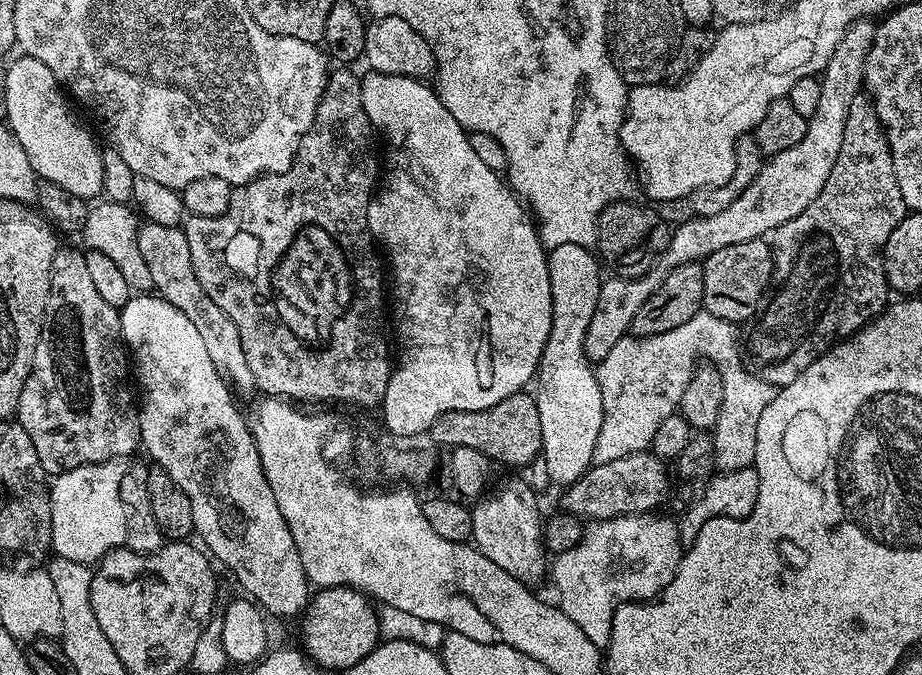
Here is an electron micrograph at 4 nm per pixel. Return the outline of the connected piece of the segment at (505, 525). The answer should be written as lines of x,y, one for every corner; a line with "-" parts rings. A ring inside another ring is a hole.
508,480
504,486
497,492
496,496
491,494
475,501
471,509
472,514
472,538
471,543
482,555
490,558
494,566
502,566
506,574
518,578
524,584
536,586
540,579
546,576
546,549
542,539
542,518
540,512
536,509
536,500
532,497
532,488
528,484
523,484
520,480

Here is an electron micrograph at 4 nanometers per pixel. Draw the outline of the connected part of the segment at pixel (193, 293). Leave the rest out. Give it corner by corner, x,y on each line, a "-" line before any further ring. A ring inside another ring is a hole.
149,222
140,224
138,230
138,250
142,254
142,262
146,262
146,270
150,270
152,288
164,297
166,302
178,306
190,322
198,329
206,351
210,353
210,362
219,368
221,373
234,385
235,391
248,392
256,388
254,373
246,362
246,352
242,350
242,338
238,338
238,326
230,322
226,310
202,290
202,282
198,282
198,274
194,274
194,266
190,262
190,246
186,242
183,227
174,225
156,225

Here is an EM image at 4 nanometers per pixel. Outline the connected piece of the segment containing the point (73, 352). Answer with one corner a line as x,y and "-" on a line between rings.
57,247
52,263
52,273
50,274
50,298
48,299
47,315
50,322
45,323
43,330
40,331
36,353
32,359
32,369
22,386
22,394
18,398
18,406
14,413
15,419
30,434
30,442
34,442
34,450
38,450
38,458
42,462
42,470
46,474
59,474
69,472
78,466
87,464
101,464
107,460
118,460
128,458
135,448
141,447
140,443
140,413
138,411
138,400
134,395
134,388
128,385
128,376
130,380
130,356
126,351
124,336
120,333
120,314
117,308
110,306
98,294
97,287
94,286
89,275
89,267
86,266
86,258
81,249

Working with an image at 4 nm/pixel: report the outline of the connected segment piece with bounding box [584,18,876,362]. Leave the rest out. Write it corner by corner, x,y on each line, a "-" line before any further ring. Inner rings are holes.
865,18
862,20
855,20
854,23
842,34
842,40
838,42
838,46
834,46
834,54
830,54
830,62
826,62
823,72
819,73
818,79
820,81
820,93
818,94
818,110
814,110
814,114
808,117
808,125
806,126
806,134
802,134
802,142
797,142
795,146
790,146
790,150
782,150
778,154
767,157
761,163
760,173
755,176
750,182
750,186
746,186
746,190
742,190
742,194
738,198
734,198
734,202
730,202
730,206
726,206
726,210
718,210
718,214
713,216
701,216
699,218
691,218
685,224
680,224
669,235
668,247
660,253
658,259
649,267
648,271
639,278
619,278
620,280
605,279
601,286
601,293
598,294
597,309
594,310
594,316
590,319
590,326
585,334
585,354
592,362
599,362
606,358
606,354
610,354
610,350
614,346
614,342
618,342
624,336
629,335
632,323
634,322
634,314
638,314
638,310
642,310
642,306
650,298
650,294
654,294
654,290
658,290
658,286
663,282
664,277
672,272
678,266
683,264
694,264
707,260
710,254
714,254
718,250
722,250
726,246
734,246
738,242
750,242
751,240
758,240
767,237
769,234
782,227
786,222
790,222
790,218
798,218
798,214
802,214
802,210
806,210
806,206
810,206
810,202
814,202
814,198
818,198
818,194
822,194
822,186
826,186
826,178
830,178
830,170
834,170
834,162
838,162
838,150
842,150
842,134
846,130
846,110
850,110
850,102
856,96
861,95
862,85
864,82
864,62
866,54
868,53
869,46
872,45
872,38
876,33
876,24
871,19

